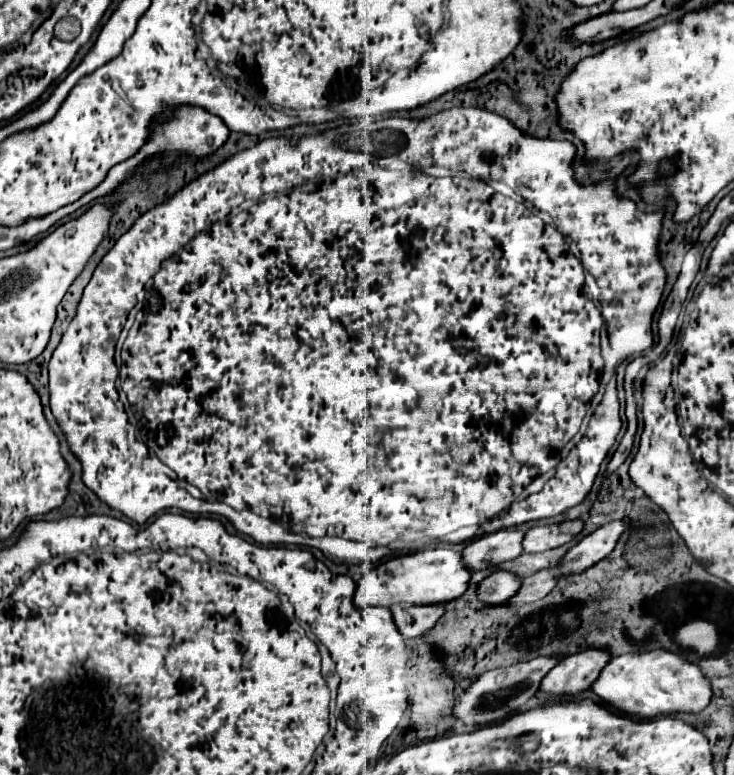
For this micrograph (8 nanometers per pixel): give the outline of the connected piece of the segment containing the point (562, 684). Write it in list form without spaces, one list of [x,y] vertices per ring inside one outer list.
[[[586,649],[570,655],[544,677],[540,691],[552,695],[578,695],[598,679],[608,661],[610,653],[604,649]]]

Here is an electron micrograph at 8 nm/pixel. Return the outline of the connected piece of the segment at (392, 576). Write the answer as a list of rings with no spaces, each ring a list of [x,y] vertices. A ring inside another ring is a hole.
[[[434,549],[418,551],[412,555],[402,555],[380,563],[376,569],[362,575],[356,587],[354,601],[360,609],[372,607],[392,607],[398,601],[410,603],[448,603],[466,593],[472,571],[462,559],[462,551],[454,549]]]

